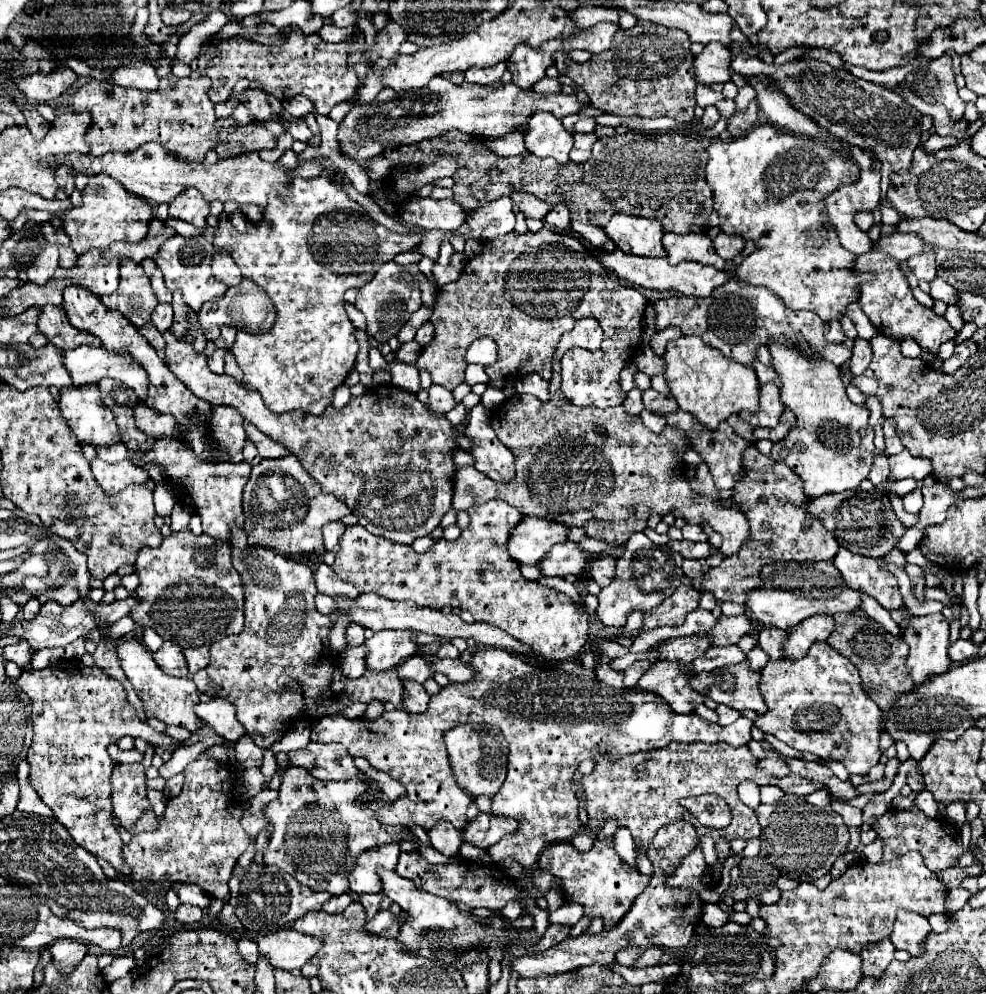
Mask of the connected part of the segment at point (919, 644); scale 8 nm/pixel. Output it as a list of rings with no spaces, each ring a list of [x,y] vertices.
[[[943,613],[911,617],[903,639],[909,645],[907,667],[911,669],[915,685],[923,683],[931,675],[949,671],[949,621]]]

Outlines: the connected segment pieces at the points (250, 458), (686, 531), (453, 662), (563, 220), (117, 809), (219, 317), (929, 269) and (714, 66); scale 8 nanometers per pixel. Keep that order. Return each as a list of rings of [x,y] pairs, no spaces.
[[[249,439],[245,441],[245,447],[243,447],[243,457],[245,457],[245,461],[247,461],[247,463],[251,463],[251,465],[259,465],[259,463],[261,463],[261,455],[257,453],[255,445],[253,445]]]
[[[687,523],[681,531],[683,531],[683,537],[689,541],[707,541],[707,535],[705,535],[701,525],[689,525]]]
[[[437,659],[437,663],[433,663],[433,671],[445,673],[453,683],[467,683],[475,679],[475,669],[461,659]]]
[[[553,207],[553,209],[547,213],[545,221],[547,221],[551,227],[555,227],[555,229],[565,231],[565,227],[569,227],[569,209],[567,209],[567,207]]]
[[[141,763],[117,764],[111,777],[112,785],[112,807],[113,813],[119,817],[119,823],[131,833],[143,833],[143,831],[155,831],[157,829],[157,817],[151,811],[147,793],[145,793],[145,769]]]
[[[243,279],[243,283],[237,287],[229,287],[221,299],[211,299],[209,303],[205,303],[197,315],[203,333],[209,341],[215,341],[219,337],[221,325],[233,325],[239,331],[249,331],[249,333],[265,333],[275,323],[275,309],[271,299],[265,297],[265,291],[261,291],[261,287],[257,287],[253,281],[247,279]]]
[[[935,253],[915,255],[913,259],[907,261],[907,265],[909,265],[909,269],[915,273],[917,279],[933,281],[935,275],[937,275],[937,269],[935,269]]]
[[[709,43],[705,51],[695,57],[697,81],[703,85],[731,81],[731,51],[721,43]]]

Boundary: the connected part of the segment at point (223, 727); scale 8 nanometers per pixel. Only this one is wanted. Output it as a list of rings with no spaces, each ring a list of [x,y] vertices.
[[[209,699],[207,703],[199,703],[195,713],[223,739],[239,741],[245,735],[245,727],[237,721],[235,705],[227,699]]]

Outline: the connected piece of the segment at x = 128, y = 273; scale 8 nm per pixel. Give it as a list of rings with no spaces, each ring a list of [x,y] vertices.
[[[121,259],[119,287],[113,295],[103,297],[103,305],[109,309],[119,309],[135,327],[143,327],[151,321],[151,313],[159,303],[149,277],[143,267],[131,259]]]

